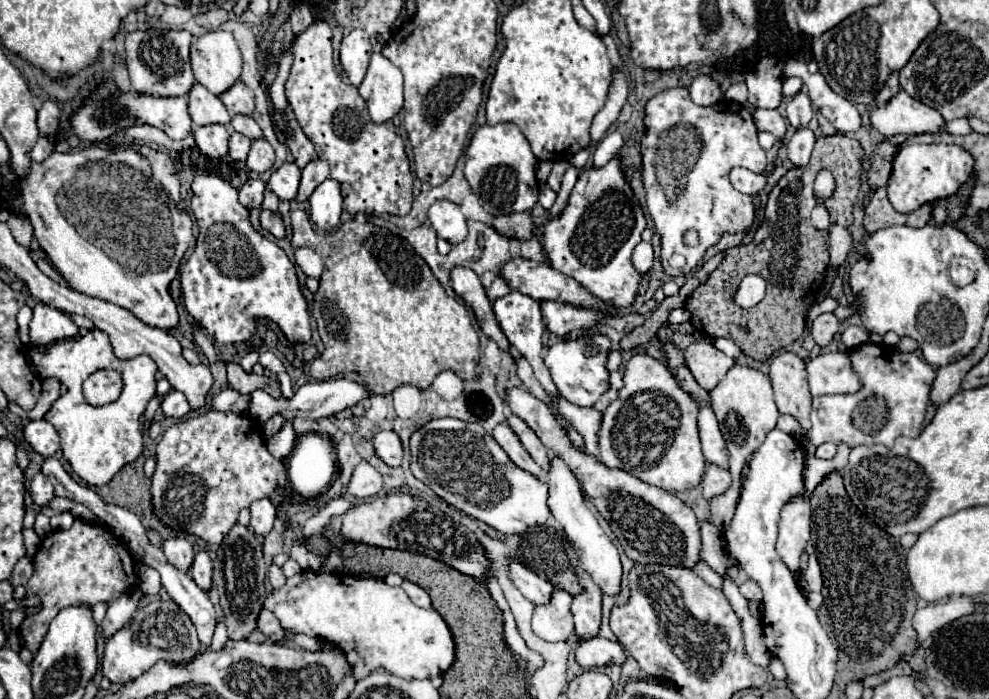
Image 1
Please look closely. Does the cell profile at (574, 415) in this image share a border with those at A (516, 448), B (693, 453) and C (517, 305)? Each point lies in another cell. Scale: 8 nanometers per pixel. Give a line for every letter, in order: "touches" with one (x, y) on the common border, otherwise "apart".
A: apart
B: touches (598, 437)
C: touches (570, 423)

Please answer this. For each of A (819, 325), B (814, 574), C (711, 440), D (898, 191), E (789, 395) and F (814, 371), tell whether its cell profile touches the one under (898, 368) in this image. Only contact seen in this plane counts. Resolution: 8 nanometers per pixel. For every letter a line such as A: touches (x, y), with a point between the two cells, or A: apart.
A: apart
B: apart
C: apart
D: apart
E: touches (809, 415)
F: touches (857, 375)

